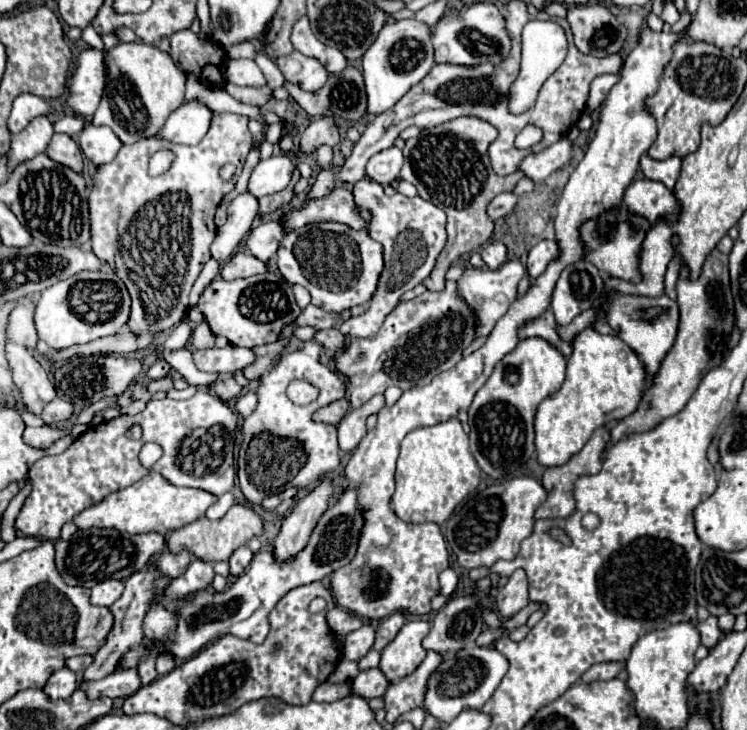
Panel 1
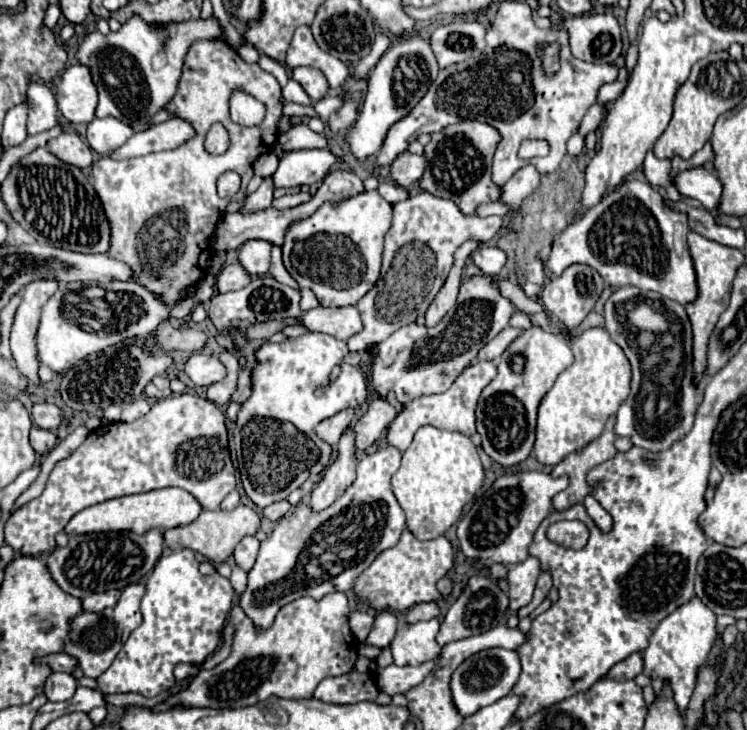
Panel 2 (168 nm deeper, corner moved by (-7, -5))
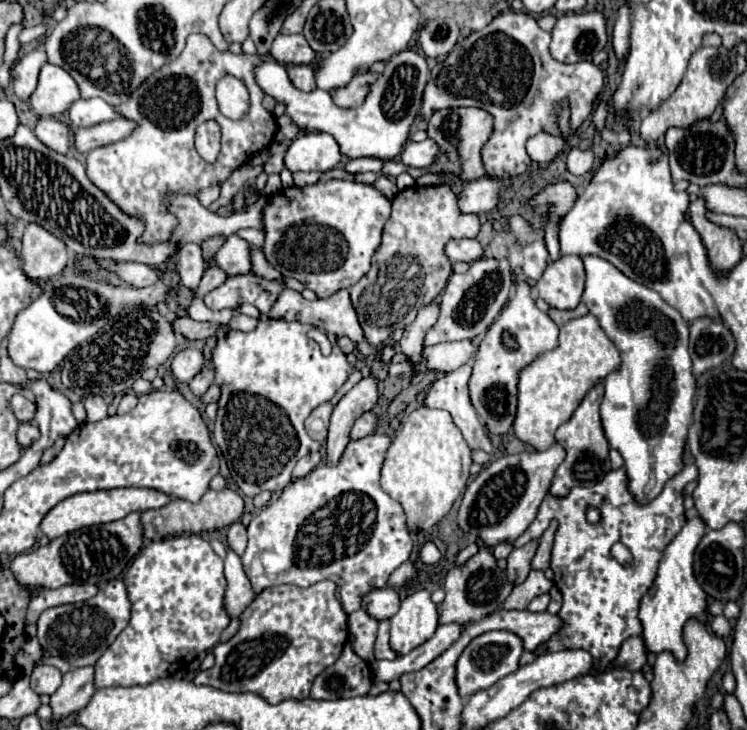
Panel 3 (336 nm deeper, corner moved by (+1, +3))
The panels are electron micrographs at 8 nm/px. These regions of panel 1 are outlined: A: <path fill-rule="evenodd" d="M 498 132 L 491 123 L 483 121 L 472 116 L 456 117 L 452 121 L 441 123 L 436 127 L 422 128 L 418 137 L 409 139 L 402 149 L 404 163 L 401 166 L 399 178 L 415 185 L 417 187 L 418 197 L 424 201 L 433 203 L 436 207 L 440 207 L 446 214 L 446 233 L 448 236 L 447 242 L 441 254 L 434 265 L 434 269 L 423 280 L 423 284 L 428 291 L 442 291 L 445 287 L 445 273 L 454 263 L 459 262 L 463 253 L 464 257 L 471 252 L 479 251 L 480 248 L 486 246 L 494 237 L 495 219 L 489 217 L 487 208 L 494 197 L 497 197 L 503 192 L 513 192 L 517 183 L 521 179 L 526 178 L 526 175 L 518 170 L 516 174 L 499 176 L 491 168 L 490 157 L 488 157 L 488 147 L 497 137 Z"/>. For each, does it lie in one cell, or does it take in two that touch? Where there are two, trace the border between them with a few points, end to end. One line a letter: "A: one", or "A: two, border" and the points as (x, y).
A: one

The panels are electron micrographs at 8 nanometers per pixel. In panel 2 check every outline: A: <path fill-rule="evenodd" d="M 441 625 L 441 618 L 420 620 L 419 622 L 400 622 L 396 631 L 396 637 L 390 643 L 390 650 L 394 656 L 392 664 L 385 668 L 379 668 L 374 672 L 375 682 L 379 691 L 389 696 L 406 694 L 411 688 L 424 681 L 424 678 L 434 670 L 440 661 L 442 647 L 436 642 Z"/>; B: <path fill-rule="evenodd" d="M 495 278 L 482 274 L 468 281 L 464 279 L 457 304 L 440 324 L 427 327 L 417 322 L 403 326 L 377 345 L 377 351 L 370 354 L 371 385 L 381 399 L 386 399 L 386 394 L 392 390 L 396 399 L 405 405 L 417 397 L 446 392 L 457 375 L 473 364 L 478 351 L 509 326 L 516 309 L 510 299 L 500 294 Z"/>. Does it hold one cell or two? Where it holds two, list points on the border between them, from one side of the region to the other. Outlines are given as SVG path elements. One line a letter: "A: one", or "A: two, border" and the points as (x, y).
A: two, border (440, 655), (438, 654), (417, 665), (400, 666), (393, 663)
B: one

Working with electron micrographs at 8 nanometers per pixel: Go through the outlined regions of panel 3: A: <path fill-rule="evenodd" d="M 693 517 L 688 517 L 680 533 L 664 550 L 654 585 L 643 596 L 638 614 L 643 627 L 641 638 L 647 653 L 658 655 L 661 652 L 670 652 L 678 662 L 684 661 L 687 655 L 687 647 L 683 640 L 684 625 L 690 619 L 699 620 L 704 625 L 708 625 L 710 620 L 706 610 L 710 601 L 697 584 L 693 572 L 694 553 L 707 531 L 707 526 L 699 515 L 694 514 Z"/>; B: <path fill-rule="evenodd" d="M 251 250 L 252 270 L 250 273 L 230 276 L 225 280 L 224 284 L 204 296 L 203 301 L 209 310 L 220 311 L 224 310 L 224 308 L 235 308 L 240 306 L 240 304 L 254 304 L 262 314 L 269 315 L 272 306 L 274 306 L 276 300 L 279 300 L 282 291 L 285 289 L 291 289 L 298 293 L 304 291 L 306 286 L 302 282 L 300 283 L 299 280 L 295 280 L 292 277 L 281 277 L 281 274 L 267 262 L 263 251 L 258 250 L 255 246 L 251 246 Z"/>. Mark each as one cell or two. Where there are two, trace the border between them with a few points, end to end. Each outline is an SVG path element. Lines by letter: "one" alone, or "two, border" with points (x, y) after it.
A: one
B: two, border (250, 271), (268, 278), (280, 277)

